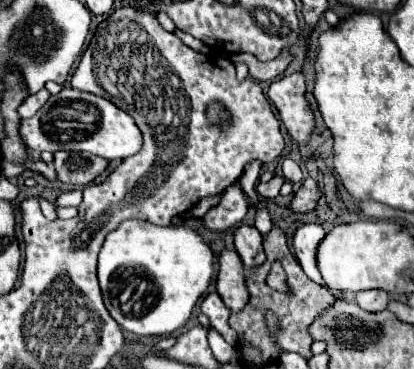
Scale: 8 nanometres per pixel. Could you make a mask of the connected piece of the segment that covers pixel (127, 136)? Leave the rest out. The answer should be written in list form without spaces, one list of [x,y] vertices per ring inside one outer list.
[[[64,86],[60,94],[52,96],[32,118],[20,122],[20,138],[24,138],[24,146],[32,152],[78,150],[92,152],[106,160],[124,160],[138,154],[142,148],[142,132],[124,110],[110,100],[70,86]]]

